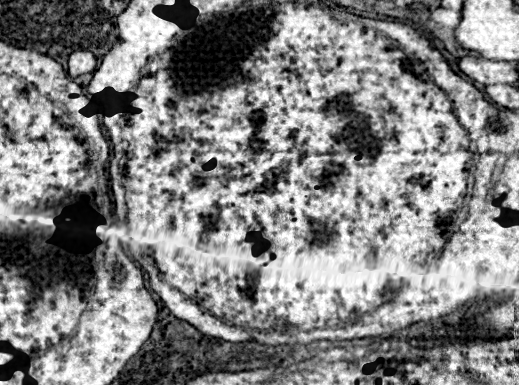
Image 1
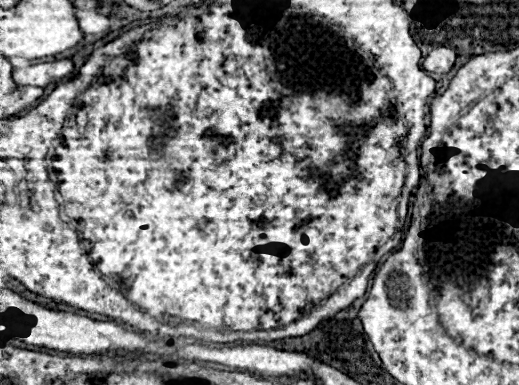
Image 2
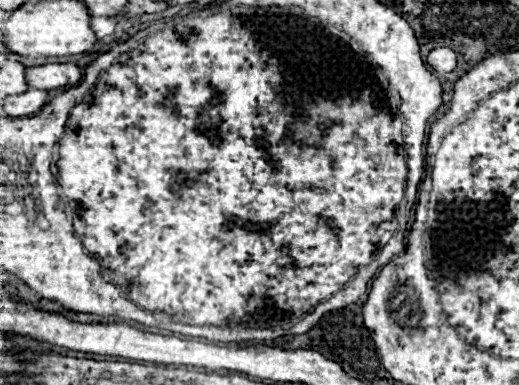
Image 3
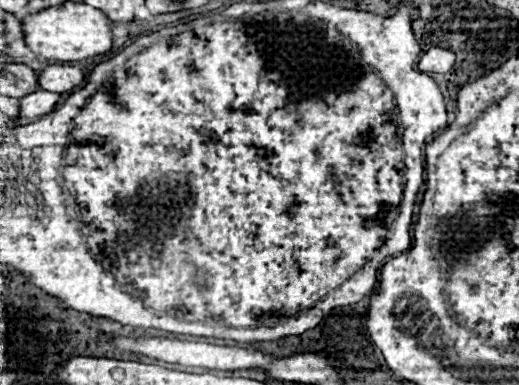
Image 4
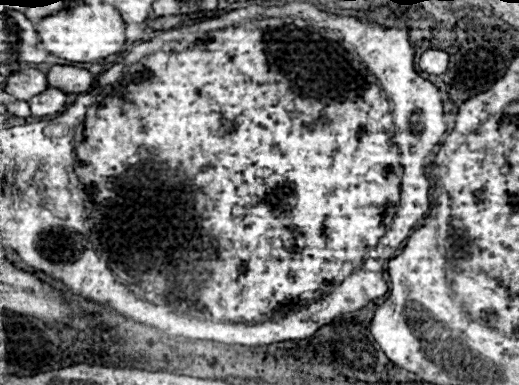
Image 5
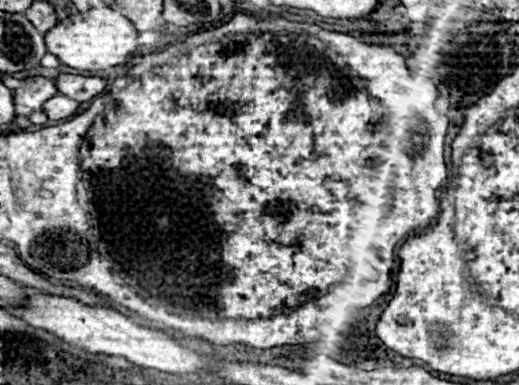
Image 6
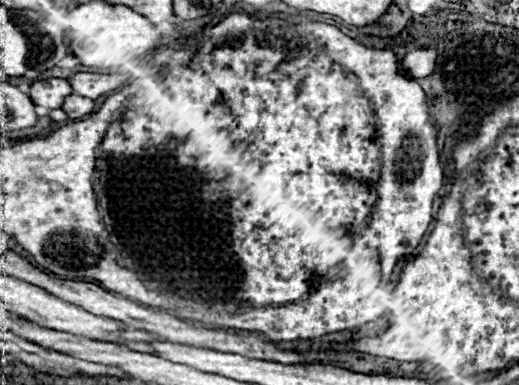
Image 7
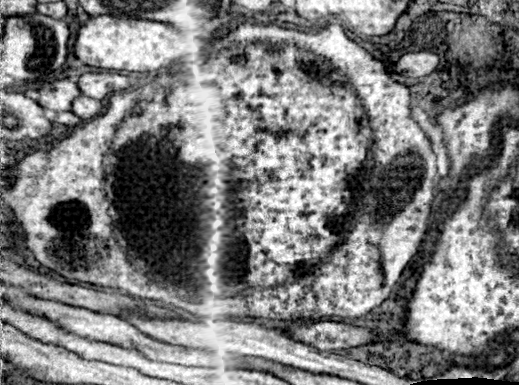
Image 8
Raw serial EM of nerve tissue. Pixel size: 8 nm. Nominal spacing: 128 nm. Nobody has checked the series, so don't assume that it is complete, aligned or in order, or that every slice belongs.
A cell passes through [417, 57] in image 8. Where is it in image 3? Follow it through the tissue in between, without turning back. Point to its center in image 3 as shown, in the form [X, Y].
[443, 60]

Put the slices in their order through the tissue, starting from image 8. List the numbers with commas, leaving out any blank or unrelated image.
8, 7, 6, 5, 4, 3, 2, 1

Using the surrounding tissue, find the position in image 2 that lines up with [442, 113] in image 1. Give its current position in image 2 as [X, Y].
[81, 112]

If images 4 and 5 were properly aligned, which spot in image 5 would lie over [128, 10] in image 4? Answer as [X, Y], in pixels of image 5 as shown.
[128, 10]

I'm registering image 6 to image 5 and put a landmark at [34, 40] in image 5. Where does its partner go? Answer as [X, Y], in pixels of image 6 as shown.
[32, 46]

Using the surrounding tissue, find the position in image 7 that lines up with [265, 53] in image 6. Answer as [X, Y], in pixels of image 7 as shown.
[263, 43]

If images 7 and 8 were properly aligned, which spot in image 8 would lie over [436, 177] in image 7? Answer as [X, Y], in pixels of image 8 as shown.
[439, 177]

